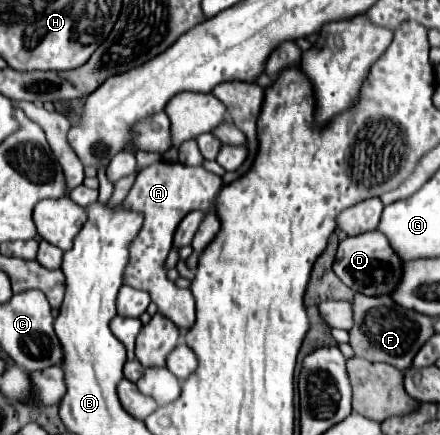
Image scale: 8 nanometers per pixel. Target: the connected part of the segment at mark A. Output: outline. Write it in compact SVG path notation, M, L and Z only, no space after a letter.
M155 162L139 170L133 188L123 200L123 208L143 214L143 226L135 236L135 240L129 244L129 262L123 274L123 282L133 288L149 292L159 312L171 318L179 328L189 330L193 326L195 300L191 290L181 290L167 278L167 270L163 264L171 250L177 224L193 210L209 212L221 186L223 186L221 176L207 172L201 166L185 166L181 162Z

